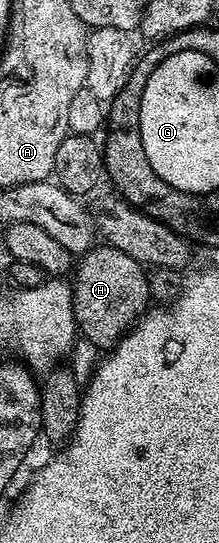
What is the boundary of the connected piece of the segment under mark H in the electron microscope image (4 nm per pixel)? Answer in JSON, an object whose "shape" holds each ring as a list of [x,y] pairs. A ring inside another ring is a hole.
{"shape":[[[107,243],[97,244],[79,258],[74,269],[72,306],[83,340],[94,343],[97,350],[107,351],[144,316],[150,305],[148,273],[139,261],[130,259]]]}

